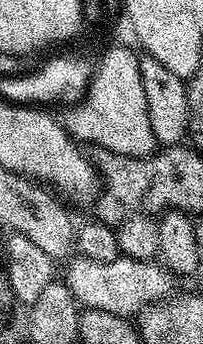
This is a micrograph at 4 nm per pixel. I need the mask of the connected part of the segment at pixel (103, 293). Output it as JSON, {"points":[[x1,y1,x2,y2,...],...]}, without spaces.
{"points":[[75,255,65,262,64,268,64,284,72,291,79,306,112,311,112,315,127,319,133,318,148,306,155,305,157,301,165,301,175,292,175,278,170,270,157,260,141,261,120,255,112,259,112,263,96,263,96,259]]}

